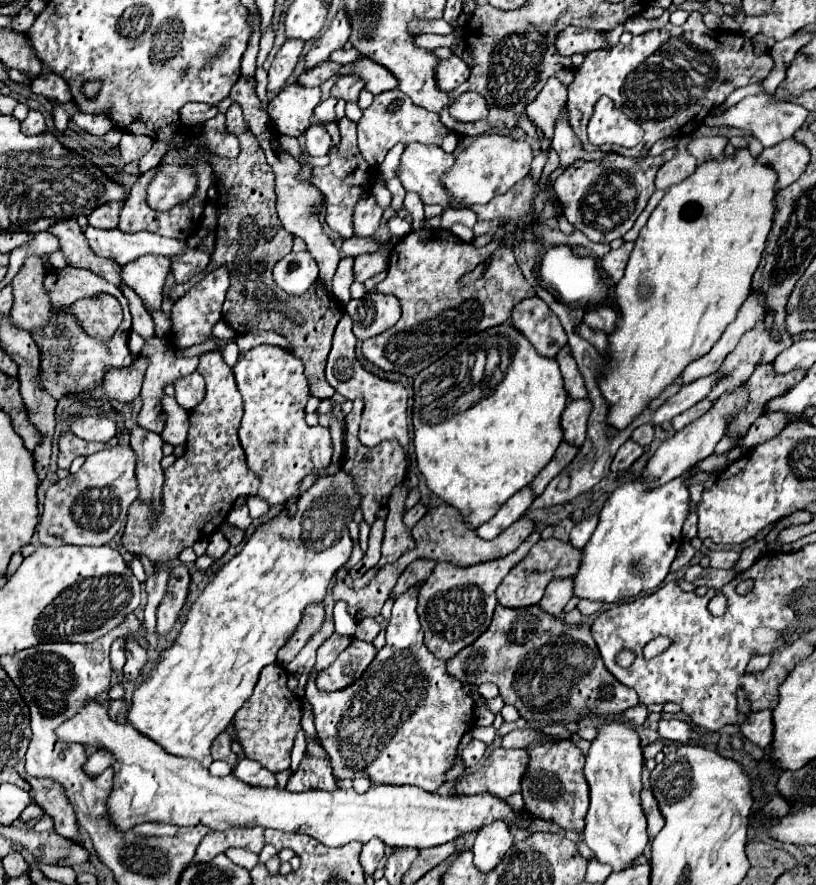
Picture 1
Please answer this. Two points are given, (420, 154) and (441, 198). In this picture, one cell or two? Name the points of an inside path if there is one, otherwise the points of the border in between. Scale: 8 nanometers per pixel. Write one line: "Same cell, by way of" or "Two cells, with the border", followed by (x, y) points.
Same cell, by way of (426, 182)

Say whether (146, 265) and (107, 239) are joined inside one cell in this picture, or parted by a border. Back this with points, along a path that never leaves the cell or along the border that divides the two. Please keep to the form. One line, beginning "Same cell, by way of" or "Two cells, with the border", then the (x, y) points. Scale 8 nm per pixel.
Two cells, with the border (123, 265), (130, 264), (132, 261), (138, 260), (141, 256), (146, 255), (166, 256), (168, 259), (171, 259)

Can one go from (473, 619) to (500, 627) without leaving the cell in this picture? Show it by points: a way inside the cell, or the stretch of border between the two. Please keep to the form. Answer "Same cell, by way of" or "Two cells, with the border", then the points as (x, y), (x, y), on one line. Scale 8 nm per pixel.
Two cells, with the border (445, 661), (455, 657), (457, 652), (472, 644), (487, 630), (492, 622), (495, 608), (498, 605)

